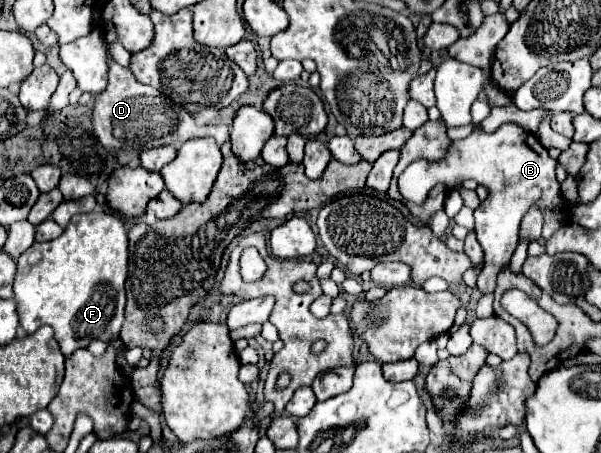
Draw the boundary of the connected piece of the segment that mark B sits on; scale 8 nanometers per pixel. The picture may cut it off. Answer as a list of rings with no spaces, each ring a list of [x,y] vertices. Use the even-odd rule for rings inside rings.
[[[504,123],[494,133],[486,133],[480,125],[474,125],[466,139],[450,143],[450,153],[440,161],[420,159],[408,165],[398,179],[398,187],[402,197],[412,203],[422,203],[438,183],[450,189],[466,179],[474,179],[490,189],[490,195],[474,210],[474,233],[484,249],[484,267],[478,275],[478,291],[492,293],[498,277],[494,271],[500,271],[512,257],[519,243],[520,222],[532,203],[540,203],[544,207],[544,239],[562,227],[562,221],[568,221],[568,215],[564,215],[562,209],[562,193],[554,169],[556,159],[548,155],[542,143],[532,143],[530,147],[530,133],[522,127]]]

